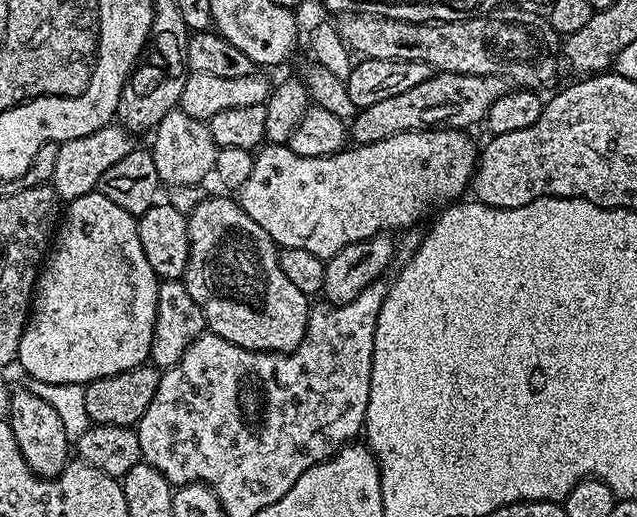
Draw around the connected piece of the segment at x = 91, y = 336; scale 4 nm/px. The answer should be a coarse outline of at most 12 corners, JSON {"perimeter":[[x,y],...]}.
{"perimeter":[[69,202],[17,364],[85,386],[147,364],[138,222]]}

